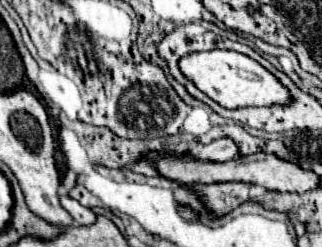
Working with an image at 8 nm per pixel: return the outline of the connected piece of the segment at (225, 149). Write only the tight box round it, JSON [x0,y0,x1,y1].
[191,138,237,164]

